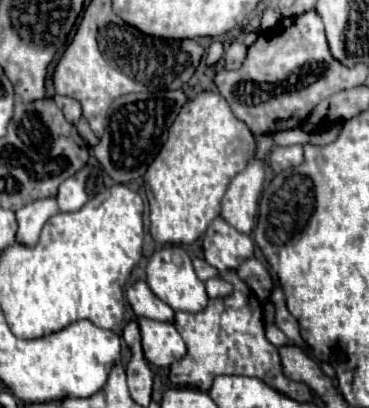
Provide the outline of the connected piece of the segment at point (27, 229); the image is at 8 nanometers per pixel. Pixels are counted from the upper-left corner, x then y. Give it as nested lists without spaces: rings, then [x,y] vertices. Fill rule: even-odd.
[[[54,197],[36,199],[36,201],[28,203],[26,207],[20,207],[16,211],[16,219],[18,219],[16,239],[24,245],[34,245],[40,237],[44,223],[56,213],[58,213],[58,203]]]

